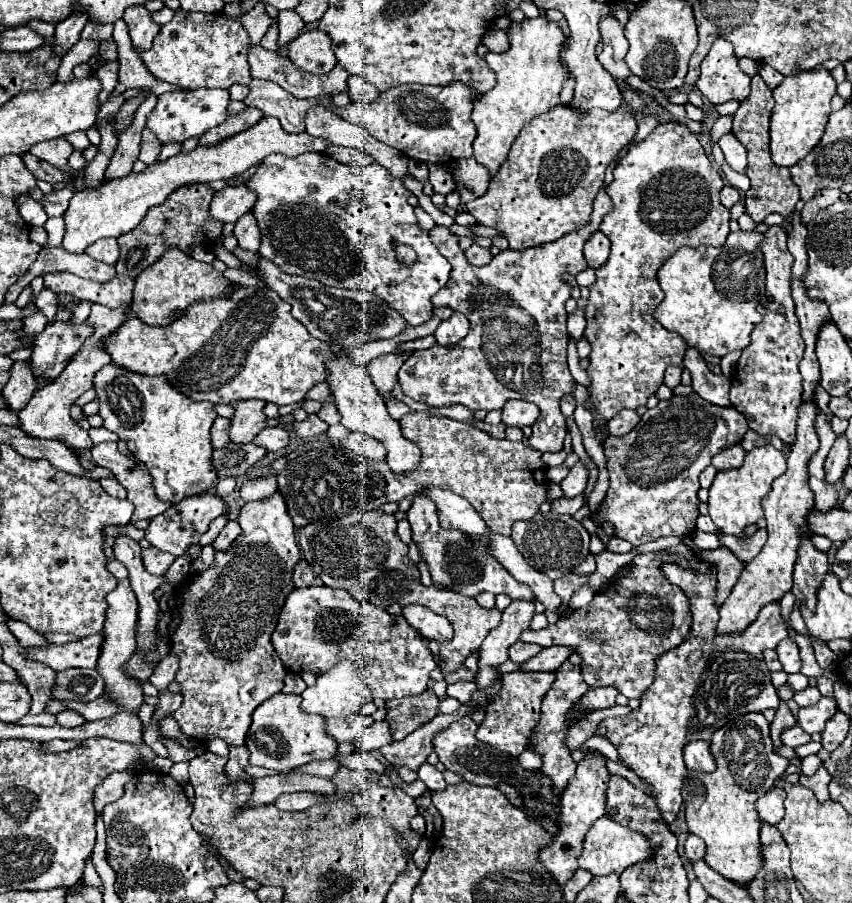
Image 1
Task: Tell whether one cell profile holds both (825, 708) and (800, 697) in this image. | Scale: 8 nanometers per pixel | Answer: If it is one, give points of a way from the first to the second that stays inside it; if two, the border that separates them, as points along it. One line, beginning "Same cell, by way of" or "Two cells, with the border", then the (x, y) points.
Two cells, with the border (800, 707), (804, 708), (807, 706), (812, 706), (813, 704), (819, 702), (822, 696)

